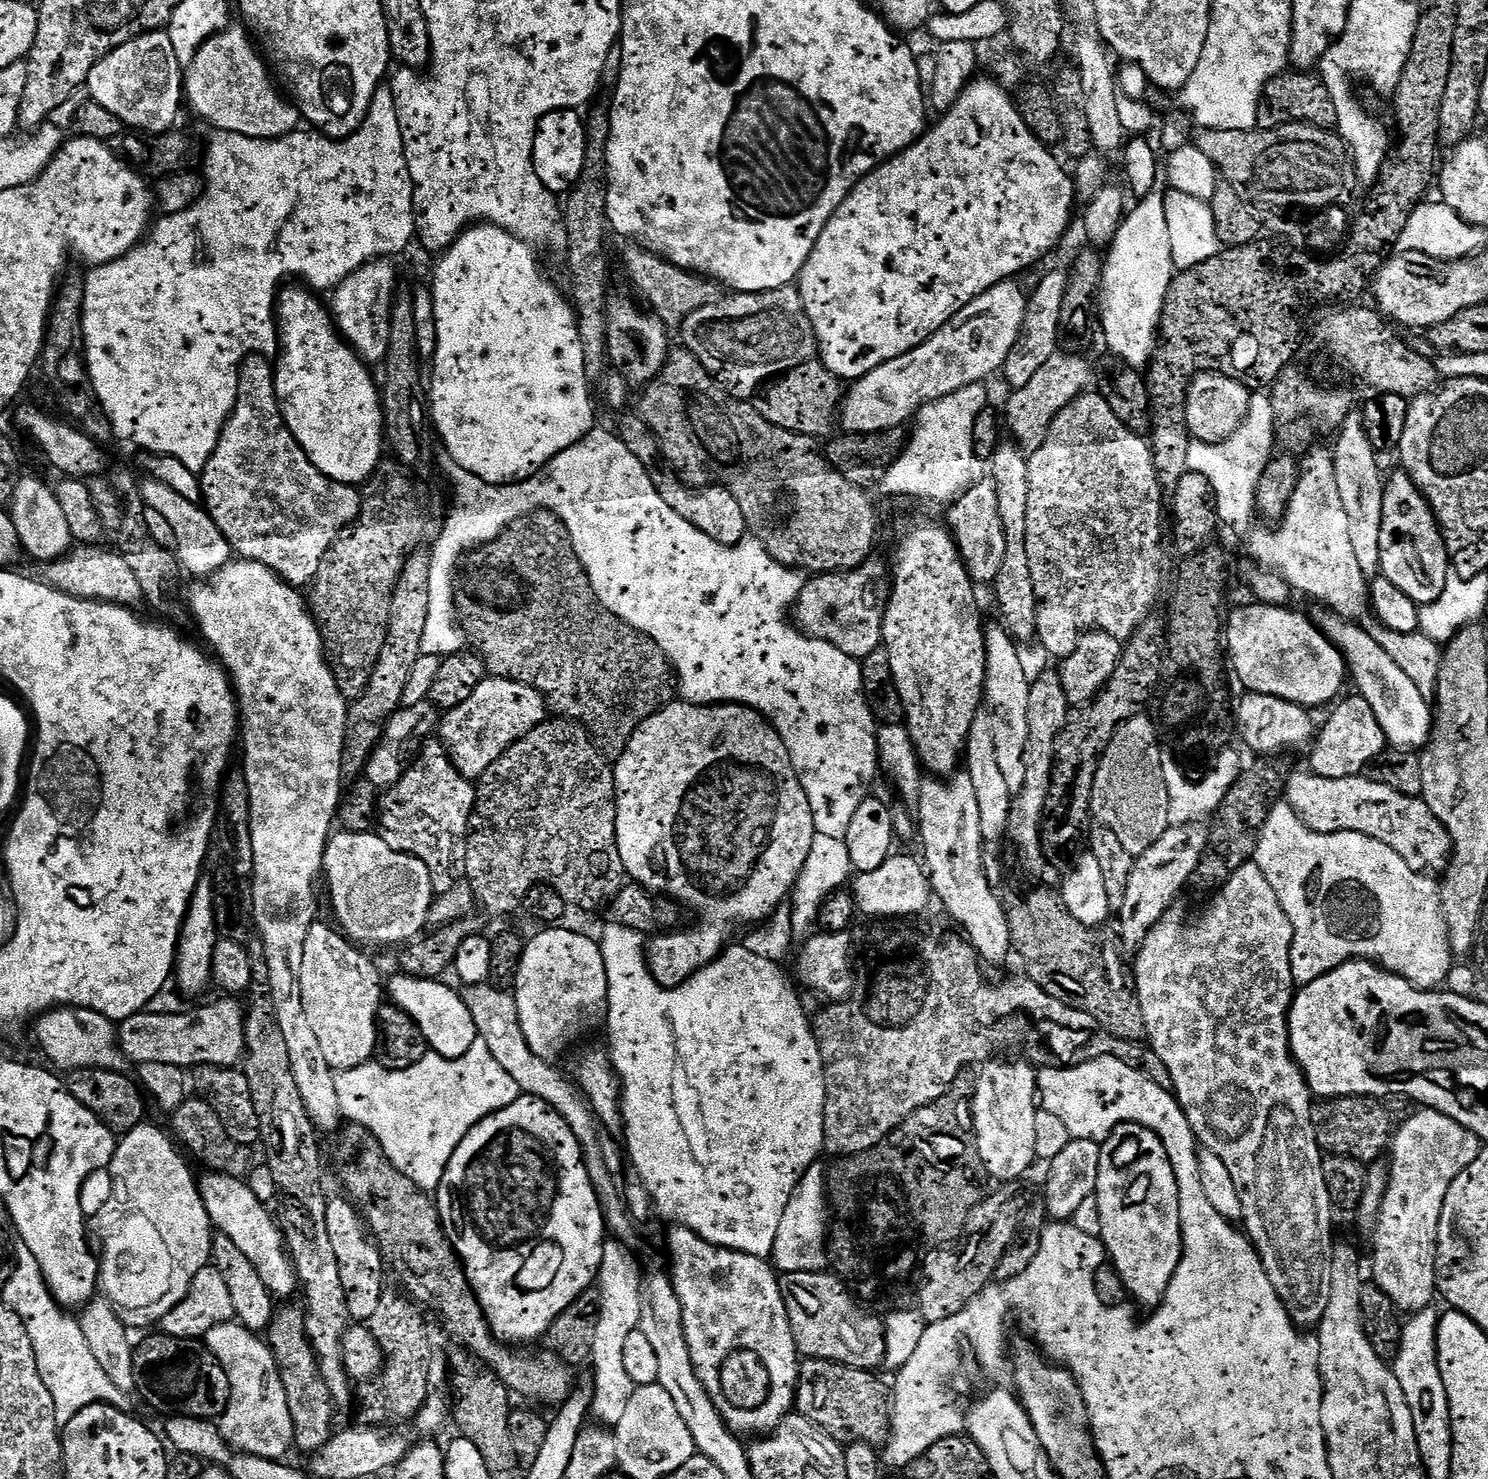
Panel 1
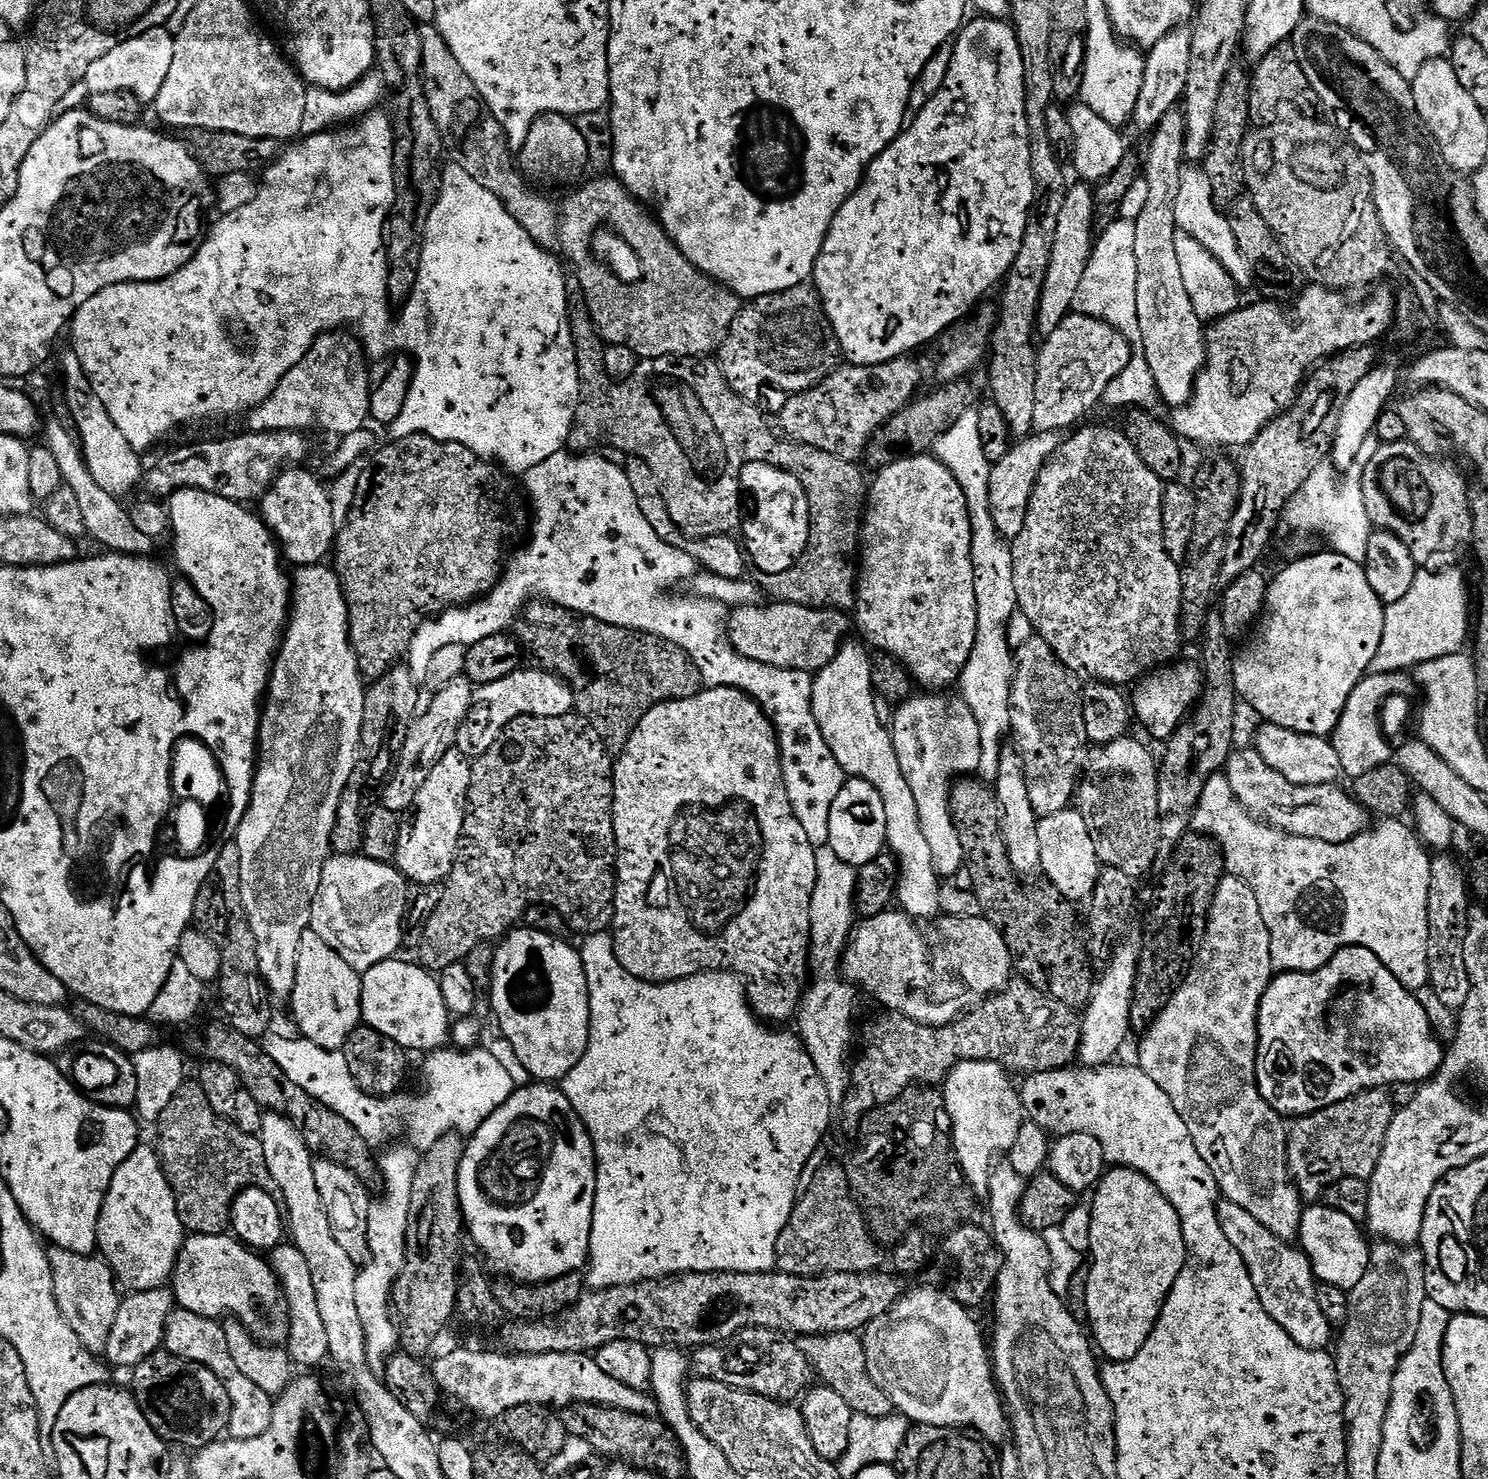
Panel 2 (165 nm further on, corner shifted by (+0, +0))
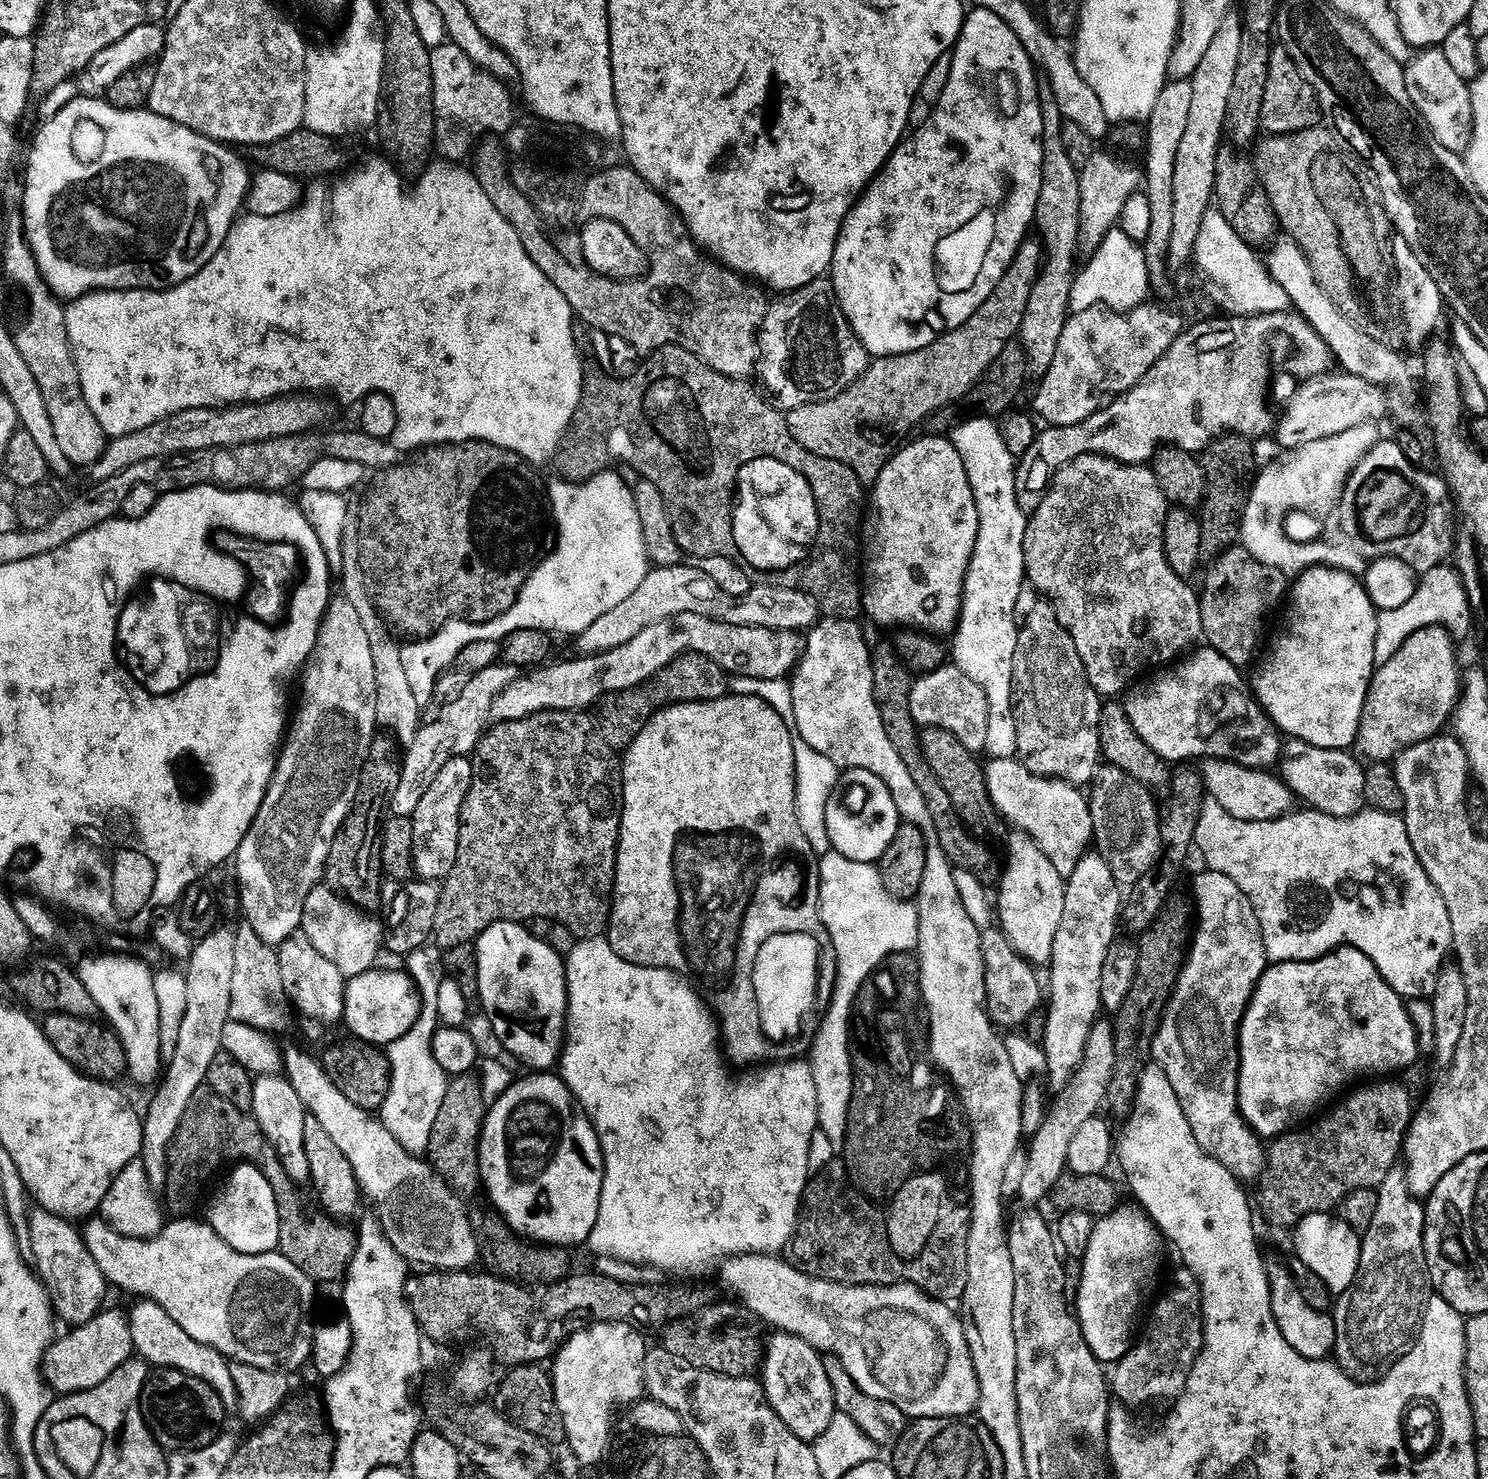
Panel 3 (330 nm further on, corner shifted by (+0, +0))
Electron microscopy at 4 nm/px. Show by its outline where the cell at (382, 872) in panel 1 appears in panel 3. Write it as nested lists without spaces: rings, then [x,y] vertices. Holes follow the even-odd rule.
[[[327,886],[315,888],[310,898],[306,898],[306,906],[302,910],[300,926],[304,936],[310,938],[310,942],[314,942],[314,950],[318,950],[322,958],[330,958],[330,962],[338,966],[338,970],[345,978],[373,971],[377,967],[376,955],[382,952],[385,925],[381,921],[379,924],[376,920],[367,920],[364,916],[367,915],[357,914]]]

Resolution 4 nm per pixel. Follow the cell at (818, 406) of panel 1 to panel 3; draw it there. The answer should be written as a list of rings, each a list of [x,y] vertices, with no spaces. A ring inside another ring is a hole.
[[[1025,239],[1020,245],[1008,268],[1002,274],[998,286],[994,286],[994,294],[990,294],[990,298],[986,298],[986,302],[982,302],[979,310],[962,326],[930,342],[930,346],[922,346],[922,350],[873,359],[867,370],[842,394],[829,400],[791,409],[787,413],[790,434],[794,434],[794,438],[802,442],[806,450],[810,450],[810,454],[818,454],[822,458],[842,462],[842,466],[850,466],[850,470],[858,474],[861,484],[875,486],[882,470],[900,451],[905,441],[913,435],[911,432],[927,416],[932,416],[935,412],[958,403],[979,380],[981,383],[987,377],[992,363],[1002,353],[1009,351],[1010,345],[1017,339],[1022,318],[1026,314],[1026,302],[1030,302],[1030,290],[1034,290],[1046,263],[1045,245],[1039,239],[1036,239],[1037,241],[1032,239]]]

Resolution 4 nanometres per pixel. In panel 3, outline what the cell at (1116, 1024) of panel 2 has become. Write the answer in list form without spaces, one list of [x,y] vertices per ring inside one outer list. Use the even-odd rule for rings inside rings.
[[[1100,1020],[1094,1025],[1088,1038],[1084,1060],[1064,1094],[1063,1106],[1051,1107],[1042,1128],[1029,1141],[1030,1150],[1027,1149],[1026,1152],[1027,1169],[1018,1192],[1019,1201],[1023,1201],[1025,1207],[1038,1206],[1036,1204],[1055,1191],[1057,1182],[1067,1171],[1070,1145],[1074,1142],[1079,1127],[1090,1118],[1099,1115],[1105,1105],[1106,1090],[1109,1089],[1114,1070],[1113,1030],[1111,1021]]]

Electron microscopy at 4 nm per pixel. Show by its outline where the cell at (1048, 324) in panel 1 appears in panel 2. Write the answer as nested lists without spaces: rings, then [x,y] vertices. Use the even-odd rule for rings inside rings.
[[[1084,182],[1073,183],[1069,187],[1066,198],[1062,202],[1062,210],[1058,214],[1058,230],[1054,234],[1054,250],[1050,254],[1050,270],[1046,274],[1046,282],[1042,286],[1040,295],[1040,305],[1036,311],[1036,330],[1041,337],[1054,334],[1054,330],[1058,330],[1058,326],[1072,312],[1074,294],[1078,294],[1078,285],[1082,282],[1082,274],[1086,274],[1086,266],[1092,257],[1094,218],[1093,189]]]

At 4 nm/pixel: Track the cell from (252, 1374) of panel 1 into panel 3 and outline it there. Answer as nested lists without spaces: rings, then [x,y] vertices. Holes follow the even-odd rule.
[[[141,1299],[132,1308],[132,1314],[127,1317],[130,1334],[132,1335],[132,1347],[149,1365],[157,1369],[173,1368],[179,1372],[190,1374],[202,1382],[211,1384],[221,1394],[235,1393],[234,1378],[232,1377],[232,1364],[222,1354],[208,1346],[202,1346],[162,1310],[152,1300]]]

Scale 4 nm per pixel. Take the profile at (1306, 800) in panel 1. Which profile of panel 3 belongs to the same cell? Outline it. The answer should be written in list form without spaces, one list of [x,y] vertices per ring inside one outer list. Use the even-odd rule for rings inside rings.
[[[1205,760],[1199,765],[1198,773],[1203,780],[1205,793],[1226,814],[1230,814],[1239,820],[1246,822],[1266,822],[1267,820],[1278,820],[1293,811],[1294,793],[1283,779],[1276,780],[1267,771],[1257,768],[1238,766],[1229,760]]]

